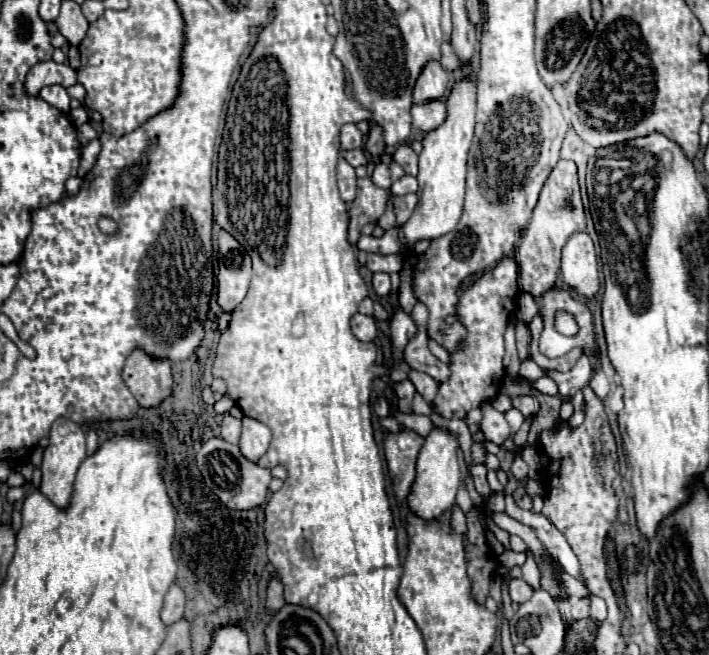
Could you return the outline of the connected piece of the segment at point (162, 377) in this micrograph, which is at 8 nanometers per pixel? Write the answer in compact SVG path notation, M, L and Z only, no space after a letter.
M136 347L126 359L122 377L142 407L158 405L172 389L170 361L152 357L142 347Z

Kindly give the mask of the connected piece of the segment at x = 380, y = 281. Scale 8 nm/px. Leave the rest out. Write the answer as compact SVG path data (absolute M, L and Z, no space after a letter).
M374 273L372 277L372 286L375 292L381 296L387 296L391 291L391 280L388 273Z

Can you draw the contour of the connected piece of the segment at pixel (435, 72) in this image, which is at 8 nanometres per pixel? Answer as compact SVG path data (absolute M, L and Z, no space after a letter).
M432 61L424 65L424 71L420 73L420 79L416 79L414 87L414 103L424 103L430 99L440 99L450 89L452 73L444 71L440 61Z

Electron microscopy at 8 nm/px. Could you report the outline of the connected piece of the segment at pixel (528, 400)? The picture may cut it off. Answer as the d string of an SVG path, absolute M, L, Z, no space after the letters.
M512 397L512 405L514 405L522 415L534 415L534 413L540 409L536 397Z

